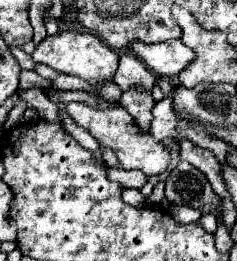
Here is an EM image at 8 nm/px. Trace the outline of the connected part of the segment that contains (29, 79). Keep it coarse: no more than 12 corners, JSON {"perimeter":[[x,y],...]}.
{"perimeter":[[23,70],[19,90],[49,88],[49,80],[33,70]]}

